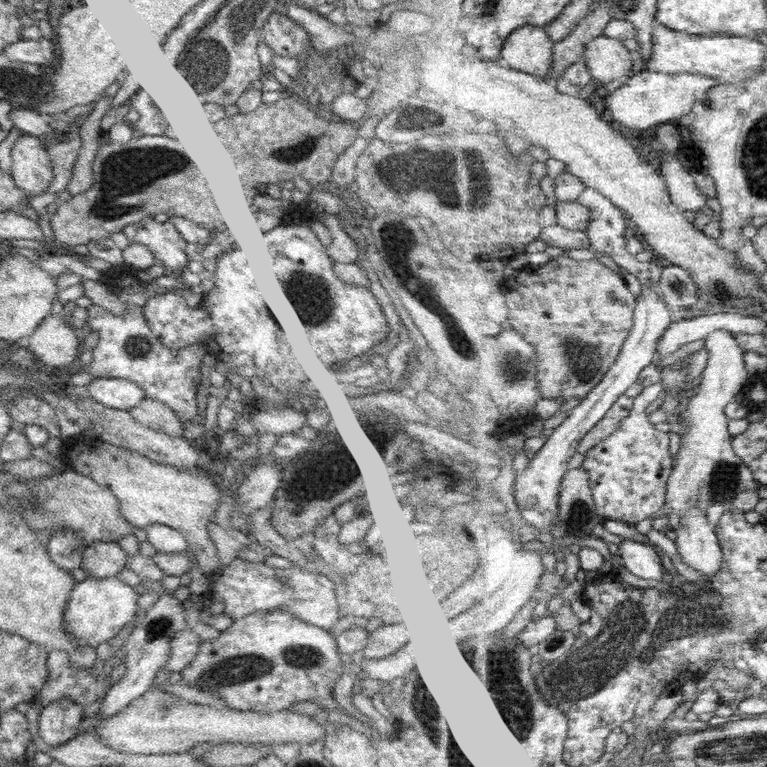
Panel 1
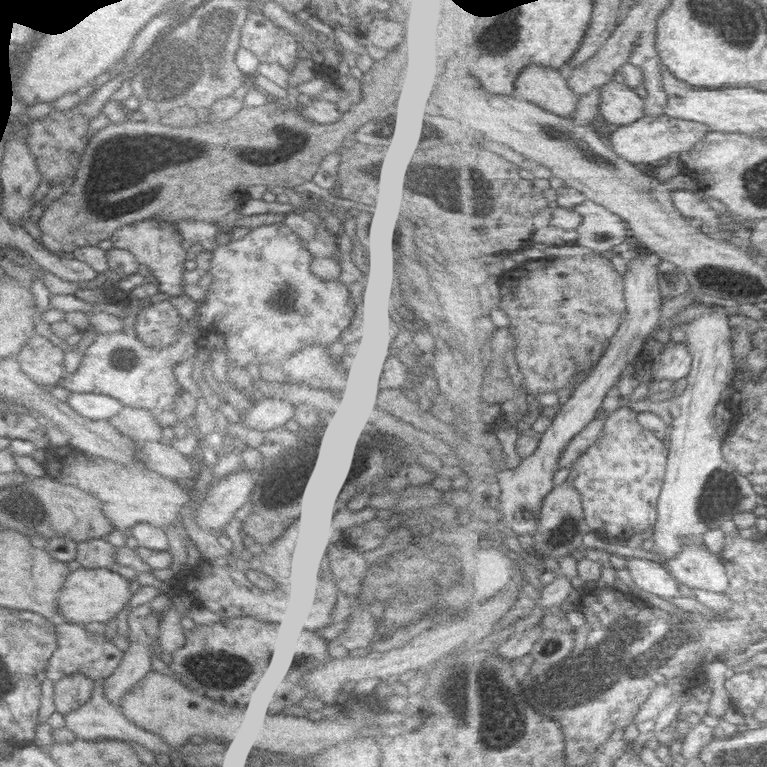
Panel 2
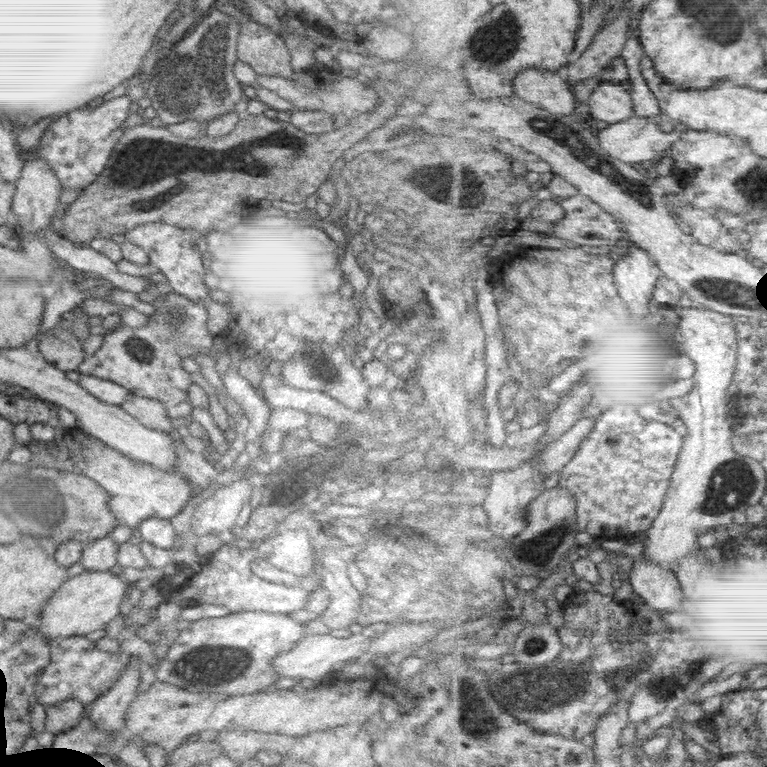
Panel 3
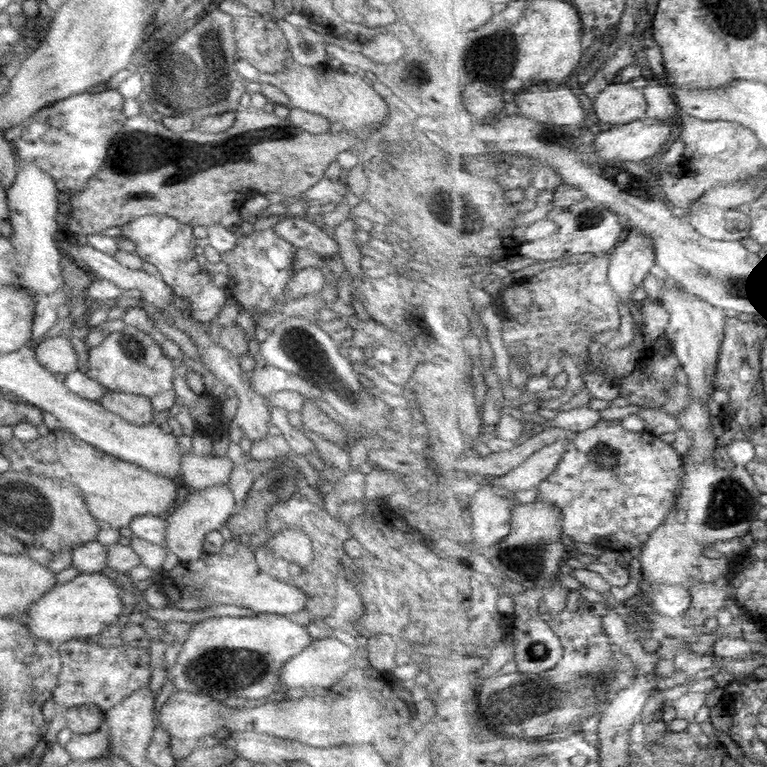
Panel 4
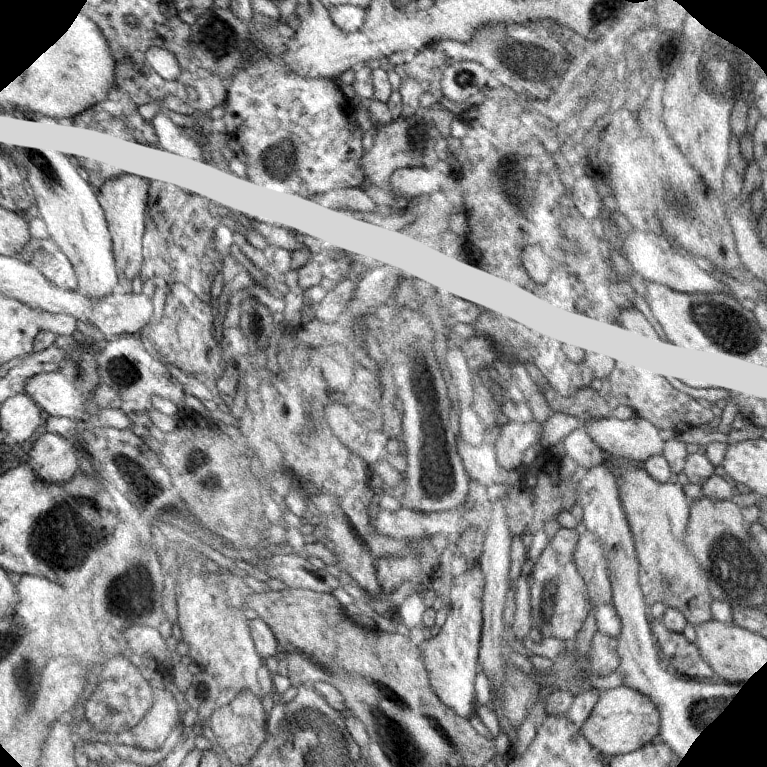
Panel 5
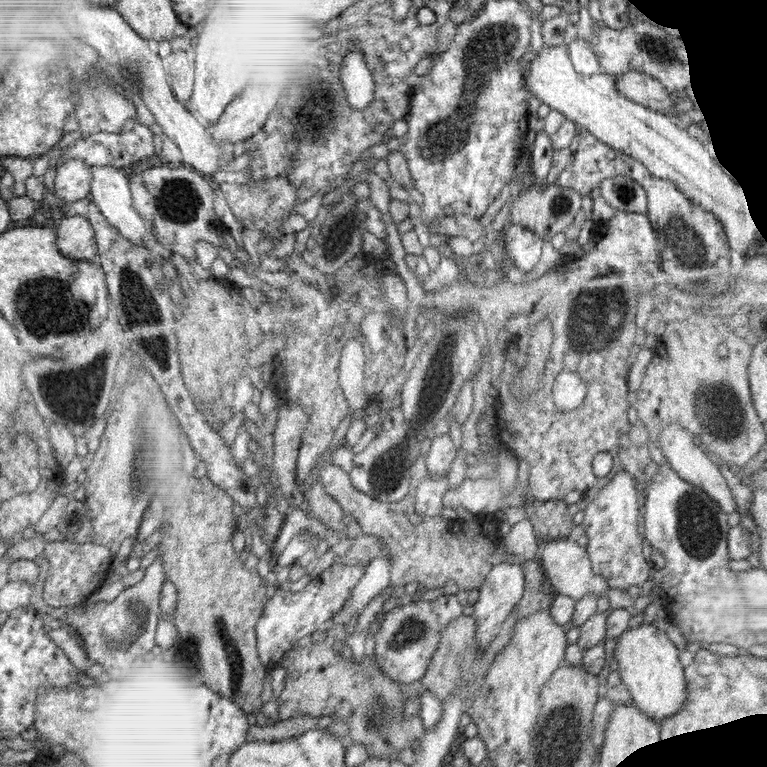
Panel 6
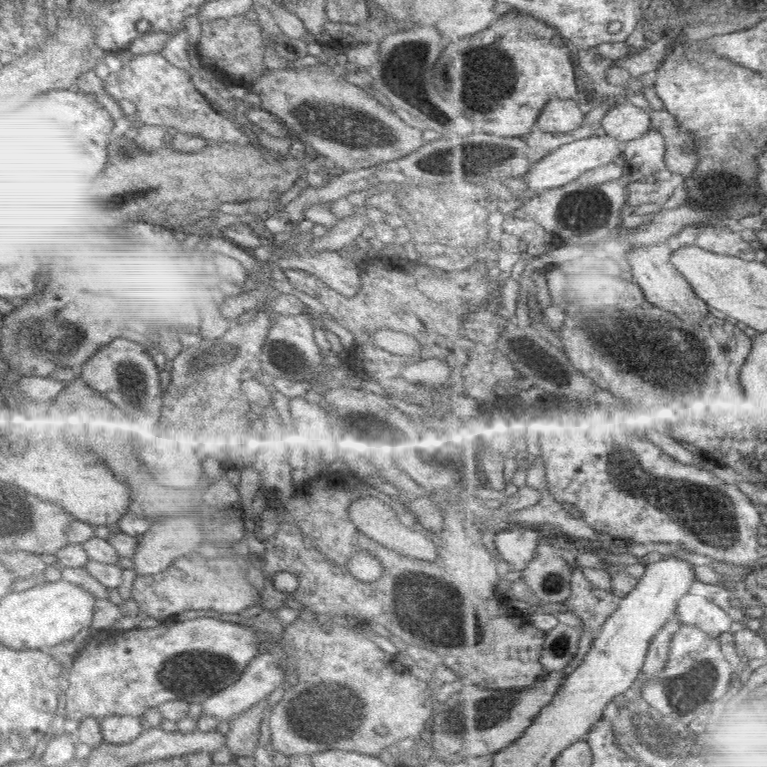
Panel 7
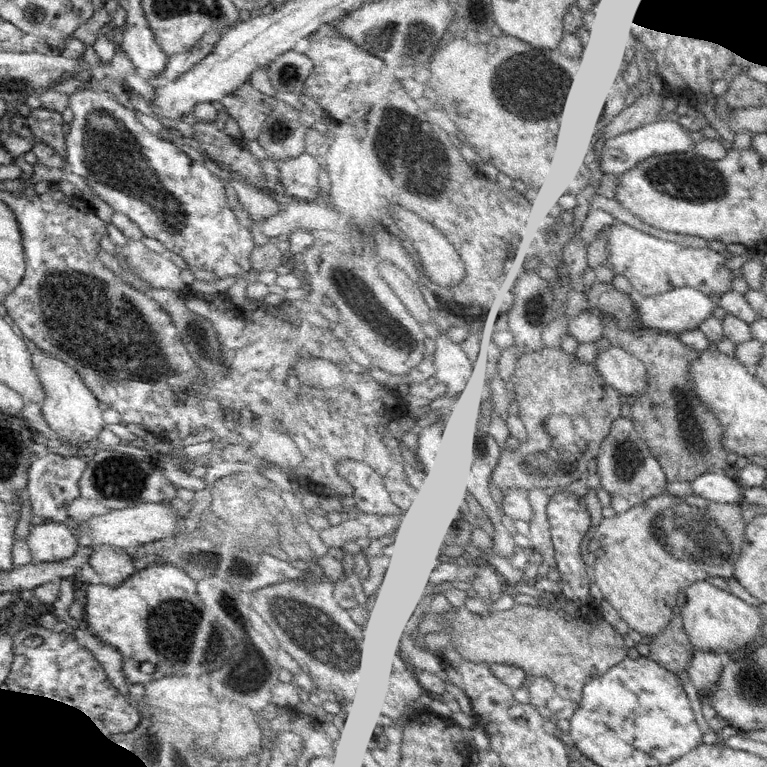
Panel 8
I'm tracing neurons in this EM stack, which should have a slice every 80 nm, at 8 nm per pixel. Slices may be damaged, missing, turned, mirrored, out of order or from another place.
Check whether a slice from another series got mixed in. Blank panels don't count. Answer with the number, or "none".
none

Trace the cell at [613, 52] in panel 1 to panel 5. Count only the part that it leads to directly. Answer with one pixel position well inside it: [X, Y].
[20, 419]

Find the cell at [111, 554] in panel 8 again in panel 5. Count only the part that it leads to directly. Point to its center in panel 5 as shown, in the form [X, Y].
[51, 456]

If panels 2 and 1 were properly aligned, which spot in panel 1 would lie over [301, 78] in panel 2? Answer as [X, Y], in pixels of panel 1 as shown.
[314, 72]

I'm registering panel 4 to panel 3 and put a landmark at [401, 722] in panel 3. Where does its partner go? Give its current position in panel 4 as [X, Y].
[412, 738]

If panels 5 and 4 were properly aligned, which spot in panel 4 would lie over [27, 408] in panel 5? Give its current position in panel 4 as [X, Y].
[624, 119]

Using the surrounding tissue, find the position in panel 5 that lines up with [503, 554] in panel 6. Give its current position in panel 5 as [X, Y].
[578, 464]

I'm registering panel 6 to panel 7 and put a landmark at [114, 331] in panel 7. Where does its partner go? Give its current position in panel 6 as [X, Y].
[369, 654]

